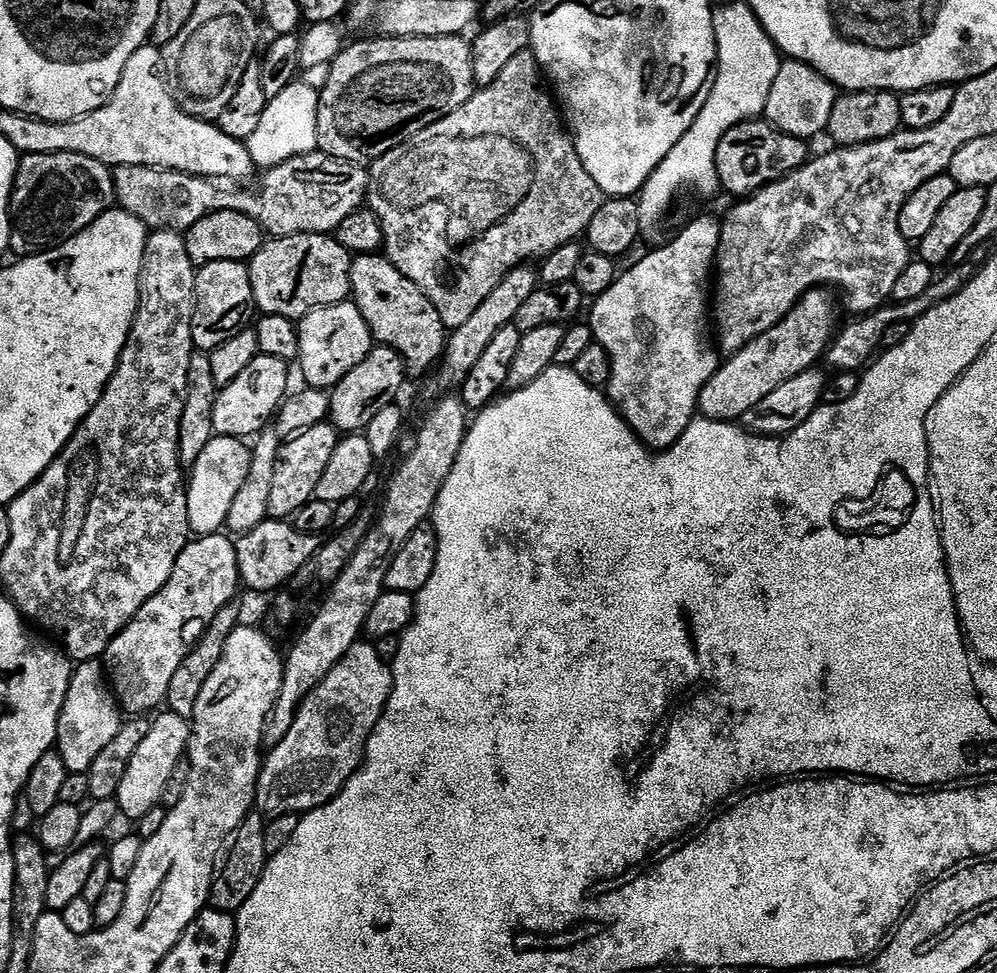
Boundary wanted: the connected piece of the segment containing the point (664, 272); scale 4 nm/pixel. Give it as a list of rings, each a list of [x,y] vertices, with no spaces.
[[[700,216],[697,220],[690,221],[665,248],[654,249],[649,256],[642,257],[629,272],[621,271],[615,282],[610,286],[610,290],[606,290],[601,296],[597,296],[591,301],[592,335],[595,343],[601,344],[606,350],[606,354],[610,354],[610,378],[608,379],[606,395],[616,407],[619,416],[628,423],[630,430],[634,430],[634,434],[640,439],[640,443],[652,450],[669,448],[674,442],[678,442],[678,438],[682,438],[685,430],[692,425],[693,420],[697,419],[700,395],[706,386],[706,382],[710,382],[710,378],[714,378],[714,374],[719,370],[722,363],[722,356],[717,345],[710,339],[710,300],[709,297],[708,300],[704,297],[704,283],[707,280],[709,283],[710,273],[716,263],[716,251],[720,245],[720,225],[721,221],[715,220],[712,216]]]

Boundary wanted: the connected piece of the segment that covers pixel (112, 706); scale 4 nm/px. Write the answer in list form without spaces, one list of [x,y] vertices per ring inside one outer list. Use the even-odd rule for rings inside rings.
[[[99,659],[85,660],[75,665],[72,681],[58,718],[55,747],[69,773],[84,774],[88,767],[102,754],[107,744],[118,738],[122,723],[122,709],[108,683],[104,665]]]

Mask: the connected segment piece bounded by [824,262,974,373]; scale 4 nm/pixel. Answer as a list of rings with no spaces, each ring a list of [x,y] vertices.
[[[965,262],[949,267],[944,277],[933,279],[930,290],[926,290],[926,294],[921,294],[919,298],[913,298],[910,302],[902,302],[897,304],[895,302],[885,305],[883,308],[878,308],[871,313],[865,313],[856,320],[844,327],[844,325],[837,331],[836,336],[833,337],[832,343],[825,352],[824,360],[834,368],[836,372],[858,372],[861,371],[874,357],[874,352],[879,349],[883,334],[885,334],[887,327],[892,326],[895,322],[906,322],[911,325],[918,318],[922,318],[931,310],[935,304],[940,304],[943,300],[948,300],[954,294],[958,294],[967,286],[969,280],[974,275],[974,268],[971,263]]]

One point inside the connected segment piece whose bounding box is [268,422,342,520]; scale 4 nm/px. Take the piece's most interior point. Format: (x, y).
(302, 460)

